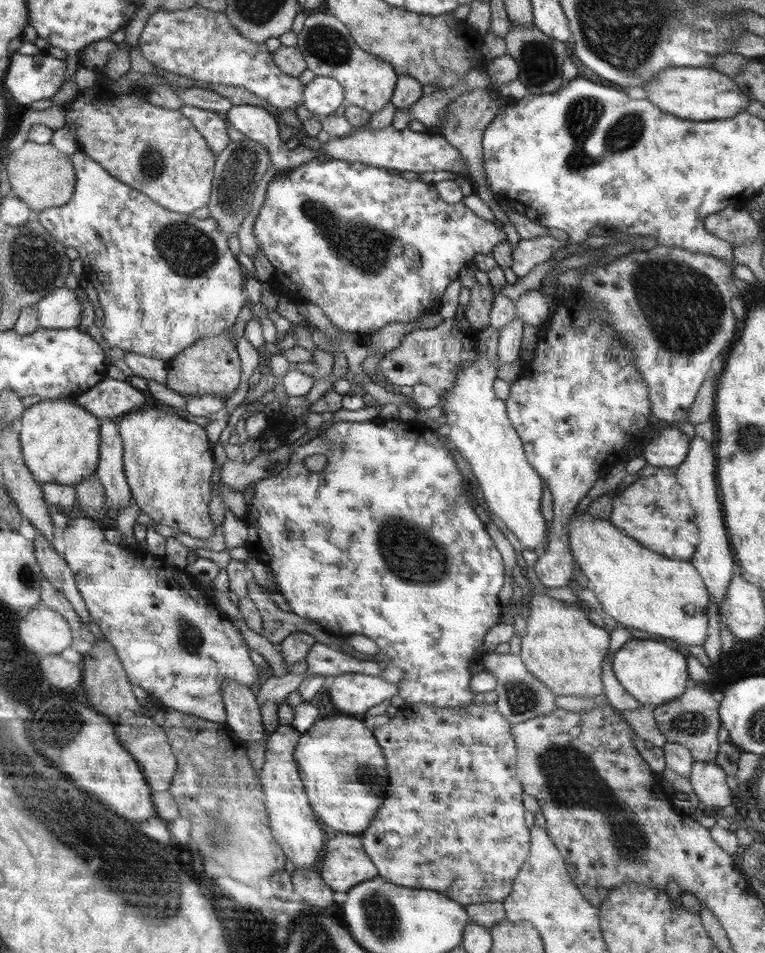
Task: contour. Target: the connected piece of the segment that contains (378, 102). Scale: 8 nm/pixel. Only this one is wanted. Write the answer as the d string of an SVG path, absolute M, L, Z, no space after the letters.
M308 13L298 35L297 46L302 52L308 70L316 76L334 78L346 89L349 104L358 105L368 112L382 110L391 101L399 74L388 61L372 56L360 47L351 35L350 28L332 13Z

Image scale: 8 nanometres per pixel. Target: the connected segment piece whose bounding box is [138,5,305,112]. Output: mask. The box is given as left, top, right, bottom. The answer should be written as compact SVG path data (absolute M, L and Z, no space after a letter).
M196 5L185 6L180 10L164 10L159 7L156 12L146 15L145 25L138 40L140 50L150 64L155 64L168 72L174 72L187 78L195 80L204 80L210 84L222 84L226 86L242 87L252 94L266 100L267 104L276 106L278 112L283 110L296 110L304 97L304 84L300 77L290 76L274 63L271 49L266 44L252 42L247 37L242 36L224 12L214 11L209 8Z

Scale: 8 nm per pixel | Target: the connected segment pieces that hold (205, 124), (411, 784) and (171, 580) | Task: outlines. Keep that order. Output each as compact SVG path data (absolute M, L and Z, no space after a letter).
M186 105L181 106L179 111L192 121L194 127L204 136L208 147L217 154L217 156L230 144L231 139L227 133L230 126L228 122L224 120L224 117L221 118L217 112Z
M479 701L462 708L406 703L397 716L372 732L387 758L388 787L374 820L359 836L379 876L406 888L444 893L465 906L502 903L531 852L518 776L518 746L510 734L510 721L500 714L496 703Z
M86 517L73 518L64 529L64 554L72 571L77 589L88 609L89 616L102 634L115 646L135 689L142 688L160 700L164 707L196 715L216 723L227 722L227 709L222 696L225 678L254 690L260 680L258 665L250 658L250 650L238 632L212 600L196 588L188 574L174 570L174 563L148 554L142 545L122 548L111 544L104 536L105 529L98 520Z

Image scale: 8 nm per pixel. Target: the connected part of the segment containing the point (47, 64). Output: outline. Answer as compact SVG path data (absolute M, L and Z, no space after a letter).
M20 51L12 55L7 85L15 100L29 106L36 100L52 98L64 80L66 64L50 54L26 55Z

